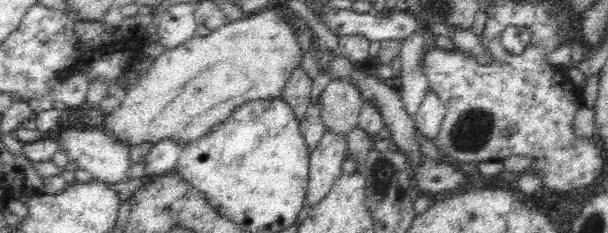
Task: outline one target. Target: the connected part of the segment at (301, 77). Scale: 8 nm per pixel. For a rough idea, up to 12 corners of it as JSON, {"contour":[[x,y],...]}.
{"contour":[[300,66],[281,97],[298,122],[311,104],[312,80]]}

